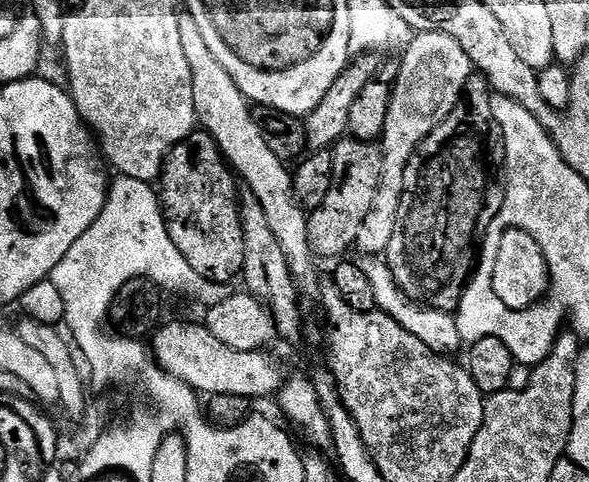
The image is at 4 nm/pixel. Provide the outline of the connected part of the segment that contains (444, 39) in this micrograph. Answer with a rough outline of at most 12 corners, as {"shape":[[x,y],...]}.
{"shape":[[412,36],[379,140],[356,250],[384,256],[403,173],[475,68],[455,37]]}

